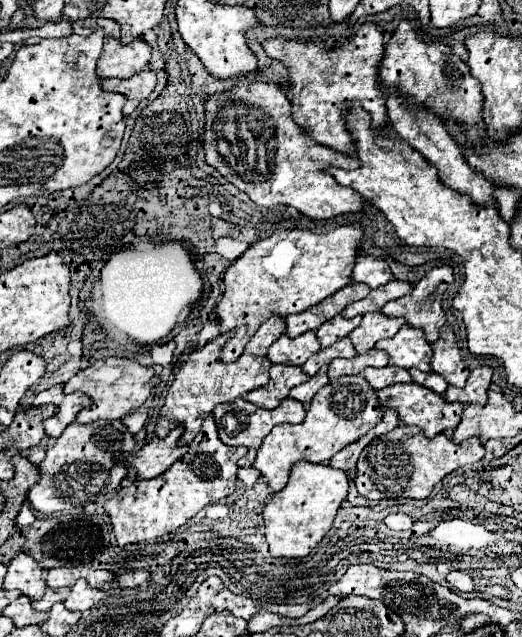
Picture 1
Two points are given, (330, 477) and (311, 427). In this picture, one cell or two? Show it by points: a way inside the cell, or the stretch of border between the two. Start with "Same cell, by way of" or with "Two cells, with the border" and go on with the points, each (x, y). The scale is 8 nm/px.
Two cells, with the border (273, 493), (279, 492), (286, 486), (290, 477), (290, 470), (294, 464), (301, 461), (313, 462), (314, 464), (328, 463)

